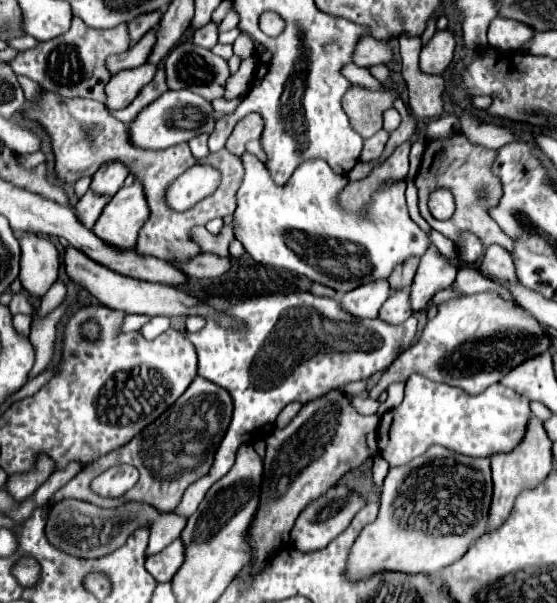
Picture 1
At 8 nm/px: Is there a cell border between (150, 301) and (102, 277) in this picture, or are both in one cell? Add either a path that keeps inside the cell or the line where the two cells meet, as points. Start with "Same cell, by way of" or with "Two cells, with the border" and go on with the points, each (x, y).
Same cell, by way of (126, 290)

